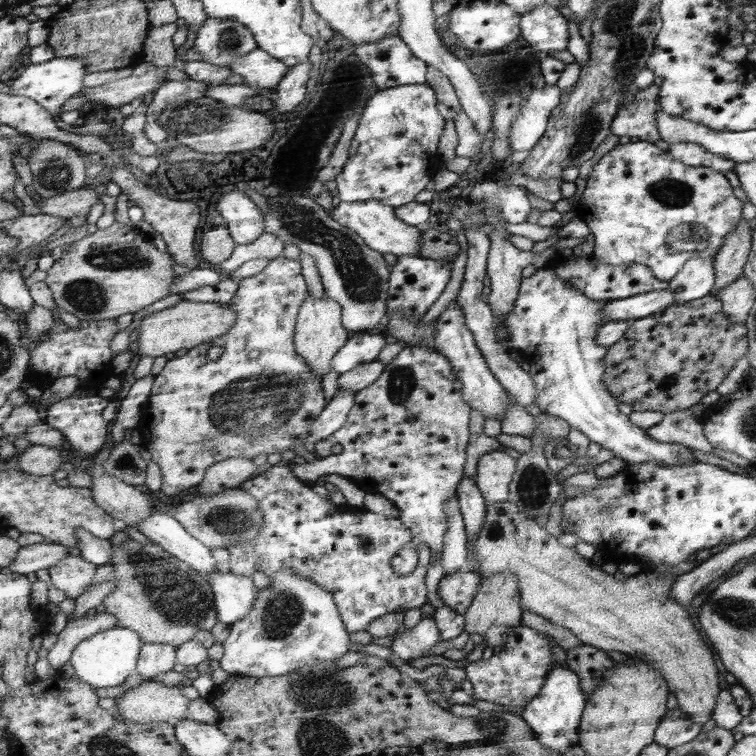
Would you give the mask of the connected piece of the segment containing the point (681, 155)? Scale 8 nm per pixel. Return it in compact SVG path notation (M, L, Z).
M674 143L669 144L668 152L675 157L676 160L683 161L684 164L692 165L693 167L701 166L715 169L716 172L726 172L734 169L737 162L722 158L712 152L707 152L702 145L694 143Z

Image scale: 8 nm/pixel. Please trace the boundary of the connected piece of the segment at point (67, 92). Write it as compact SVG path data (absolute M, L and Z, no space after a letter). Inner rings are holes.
M55 58L49 62L30 65L19 78L14 80L14 84L10 86L9 95L12 96L27 96L35 100L40 106L49 110L55 117L61 114L60 109L70 98L74 98L79 92L84 89L84 76L86 76L86 68L84 62L80 58Z

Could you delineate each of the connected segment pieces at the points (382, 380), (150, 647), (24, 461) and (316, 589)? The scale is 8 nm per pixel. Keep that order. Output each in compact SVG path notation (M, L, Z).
M425 346L404 347L402 351L385 366L382 376L355 394L355 406L352 407L347 421L342 428L333 432L330 439L342 444L343 451L319 458L314 462L299 461L292 466L292 473L298 480L310 484L328 474L338 474L354 482L366 493L377 493L398 509L398 519L414 533L418 545L426 545L428 549L438 553L438 560L427 568L427 587L430 593L429 603L435 608L432 616L438 626L443 640L450 640L462 634L465 617L444 606L438 591L438 584L445 575L440 560L443 545L446 543L447 520L446 503L453 495L457 495L459 482L464 476L466 462L466 445L470 440L468 432L468 403L463 399L463 383L454 372L451 361L438 351Z
M144 642L137 674L140 674L146 680L152 680L154 676L170 672L177 664L176 651L177 649L170 644Z
M32 445L24 450L20 450L18 464L33 476L54 475L56 470L60 470L65 461L59 453L59 449L44 446Z
M282 569L270 576L272 585L259 589L253 608L242 620L230 626L231 632L222 644L224 655L220 666L229 674L251 677L282 676L303 666L318 664L326 660L338 660L350 652L351 634L344 628L338 614L334 596L314 581L303 578L292 569Z

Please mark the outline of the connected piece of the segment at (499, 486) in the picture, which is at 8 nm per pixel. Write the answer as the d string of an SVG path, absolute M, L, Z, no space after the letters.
M499 449L480 457L474 479L488 504L508 501L514 470L516 470L516 460Z

